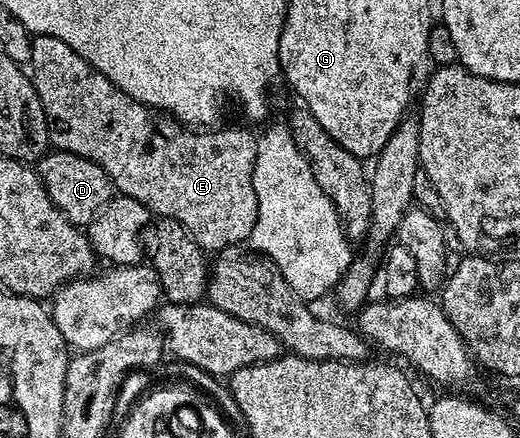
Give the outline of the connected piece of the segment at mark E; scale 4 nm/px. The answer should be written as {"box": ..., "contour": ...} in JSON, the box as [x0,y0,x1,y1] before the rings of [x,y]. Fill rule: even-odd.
{"box":[28,36,257,254],"contour":[[[33,36],[31,42],[33,45],[29,48],[30,65],[28,64],[28,67],[31,69],[31,79],[35,90],[39,94],[39,102],[45,111],[45,121],[49,127],[49,142],[56,151],[79,154],[83,158],[103,166],[103,170],[109,175],[109,181],[112,182],[114,189],[120,195],[135,198],[135,202],[143,202],[143,206],[147,206],[150,213],[156,214],[158,217],[169,216],[175,222],[182,224],[191,234],[191,238],[195,238],[195,242],[199,242],[199,246],[205,249],[206,253],[216,254],[223,248],[232,248],[248,241],[253,226],[249,222],[241,224],[241,215],[245,212],[245,196],[247,200],[255,166],[257,136],[254,133],[249,133],[245,128],[218,127],[216,130],[194,130],[192,127],[179,124],[166,113],[158,112],[156,108],[148,108],[146,104],[141,104],[123,90],[119,90],[119,86],[115,86],[103,73],[95,70],[95,66],[91,66],[79,54],[75,54],[75,50],[71,50],[71,46],[67,46],[67,42],[59,42],[59,38],[50,36]]]}

